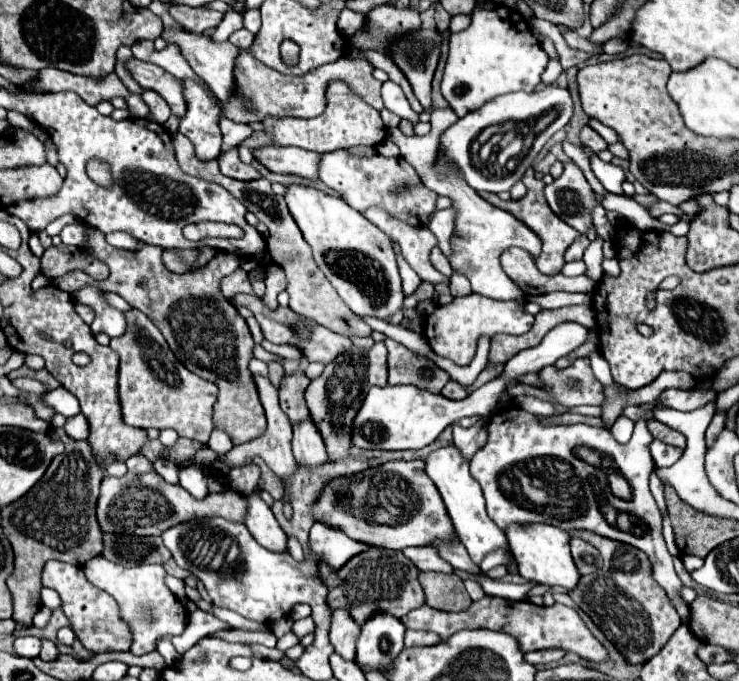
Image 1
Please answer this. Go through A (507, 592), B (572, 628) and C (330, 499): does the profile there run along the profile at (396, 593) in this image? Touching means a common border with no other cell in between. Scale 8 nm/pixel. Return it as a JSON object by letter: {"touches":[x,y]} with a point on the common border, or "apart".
{"A":"apart","B":{"touches":[412,609]},"C":{"touches":[384,547]}}

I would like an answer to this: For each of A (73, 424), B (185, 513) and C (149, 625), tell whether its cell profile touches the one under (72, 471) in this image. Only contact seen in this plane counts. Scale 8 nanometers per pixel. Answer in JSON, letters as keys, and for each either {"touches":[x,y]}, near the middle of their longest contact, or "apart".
{"A":{"touches":[71,436]},"B":{"touches":[95,506]},"C":{"touches":[90,558]}}

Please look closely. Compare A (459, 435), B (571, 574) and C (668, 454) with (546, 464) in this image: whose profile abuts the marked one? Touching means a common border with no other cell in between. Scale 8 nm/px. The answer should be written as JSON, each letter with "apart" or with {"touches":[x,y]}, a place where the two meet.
{"A":{"touches":[485,440]},"B":{"touches":[539,523]},"C":{"touches":[652,454]}}

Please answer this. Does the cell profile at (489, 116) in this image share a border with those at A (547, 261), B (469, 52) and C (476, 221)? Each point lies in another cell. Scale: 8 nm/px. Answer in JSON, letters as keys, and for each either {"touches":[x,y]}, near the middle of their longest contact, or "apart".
{"A":{"touches":[488,191]},"B":{"touches":[495,98]},"C":{"touches":[465,180]}}

